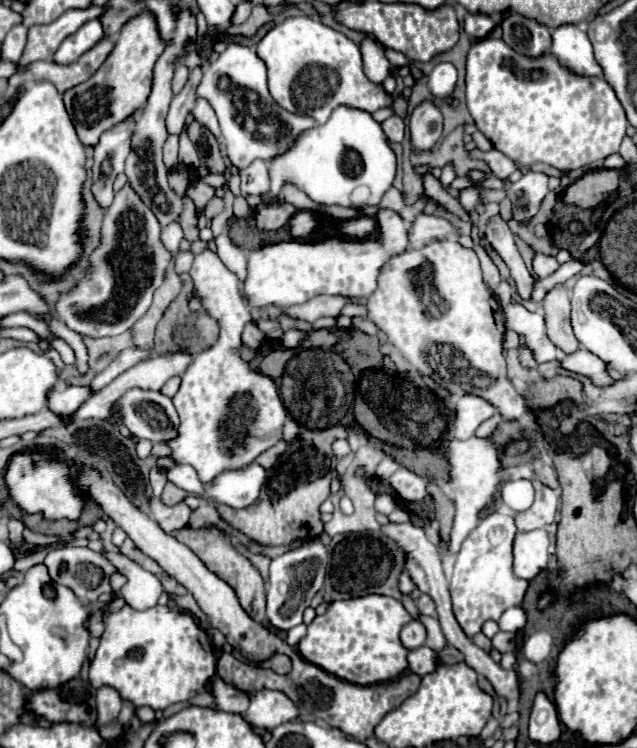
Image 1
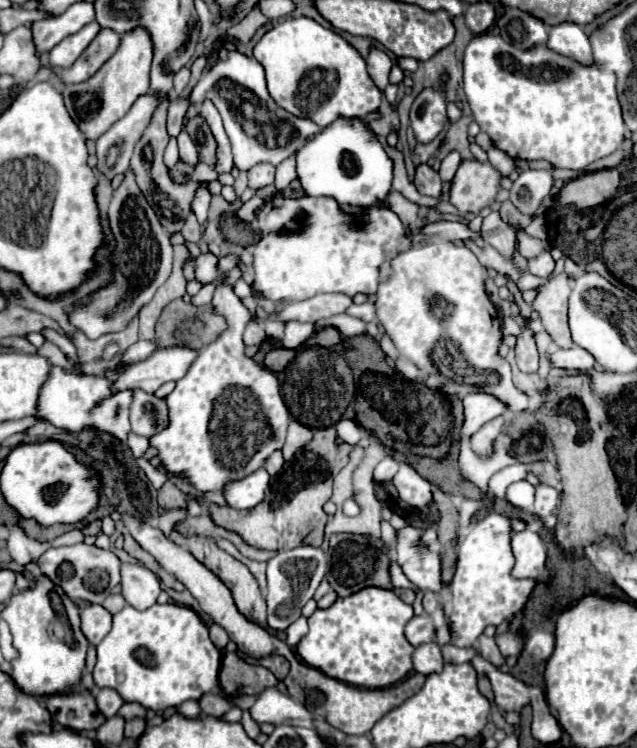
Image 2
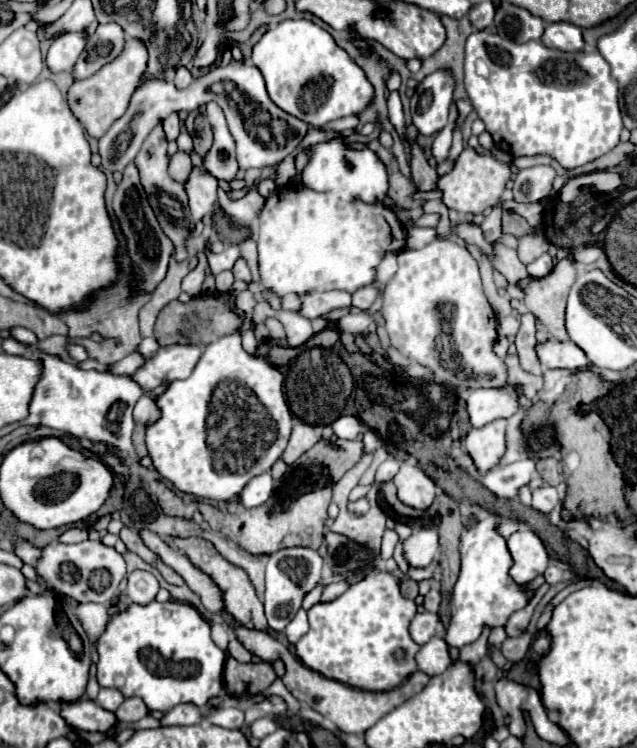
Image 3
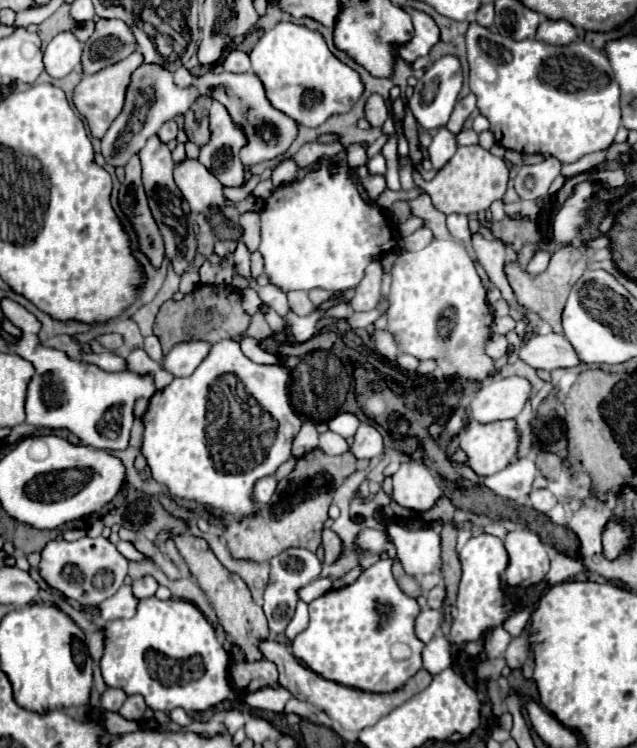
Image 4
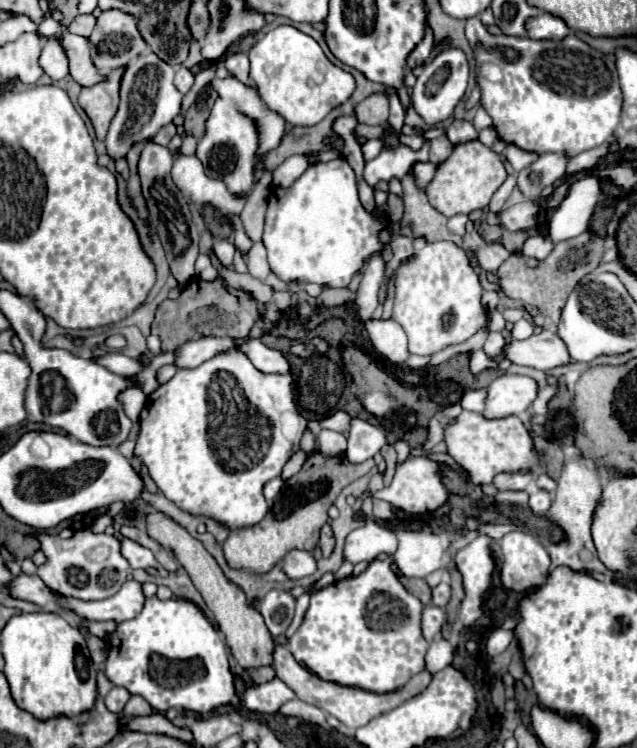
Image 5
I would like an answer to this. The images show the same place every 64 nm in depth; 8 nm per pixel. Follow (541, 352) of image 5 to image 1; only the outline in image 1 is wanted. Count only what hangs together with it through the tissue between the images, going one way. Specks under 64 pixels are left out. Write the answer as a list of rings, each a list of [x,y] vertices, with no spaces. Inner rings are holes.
[[[586,348],[576,350],[572,356],[564,356],[562,360],[562,368],[586,376],[592,380],[594,386],[610,386],[614,384],[614,378],[608,372],[608,364],[602,362],[598,356],[594,356],[592,352],[588,352]]]

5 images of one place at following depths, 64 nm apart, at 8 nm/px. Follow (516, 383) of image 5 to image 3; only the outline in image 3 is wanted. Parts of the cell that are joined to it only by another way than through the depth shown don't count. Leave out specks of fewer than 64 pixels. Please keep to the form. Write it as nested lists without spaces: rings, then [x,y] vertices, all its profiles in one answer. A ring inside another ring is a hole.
[[[480,388],[474,390],[468,400],[468,414],[470,414],[470,426],[480,428],[496,418],[510,418],[518,410],[518,392],[508,388]]]

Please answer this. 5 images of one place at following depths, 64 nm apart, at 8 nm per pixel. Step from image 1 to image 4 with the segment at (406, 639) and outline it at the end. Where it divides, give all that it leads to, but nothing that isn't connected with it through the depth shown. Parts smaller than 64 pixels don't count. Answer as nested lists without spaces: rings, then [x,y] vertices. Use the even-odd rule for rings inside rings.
[[[424,608],[414,624],[414,632],[416,636],[426,644],[434,638],[434,634],[440,630],[440,622],[442,622],[442,612],[436,612],[432,608]]]

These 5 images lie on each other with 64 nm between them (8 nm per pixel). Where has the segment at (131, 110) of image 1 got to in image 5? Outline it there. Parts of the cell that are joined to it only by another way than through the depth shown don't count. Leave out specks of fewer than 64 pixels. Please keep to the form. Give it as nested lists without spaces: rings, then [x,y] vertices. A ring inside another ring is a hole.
[[[116,68],[116,70],[110,70],[102,82],[98,82],[94,86],[84,86],[80,90],[78,104],[92,120],[98,140],[104,140],[110,120],[114,118],[114,114],[118,110],[122,76],[124,76],[124,68]]]

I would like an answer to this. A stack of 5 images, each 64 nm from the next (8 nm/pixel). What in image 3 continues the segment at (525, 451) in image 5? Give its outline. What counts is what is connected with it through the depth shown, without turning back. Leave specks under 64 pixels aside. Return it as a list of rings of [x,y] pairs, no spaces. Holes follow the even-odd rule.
[[[494,420],[482,428],[474,428],[468,432],[464,446],[480,470],[494,468],[502,458],[506,450],[504,430],[506,430],[506,420]]]

